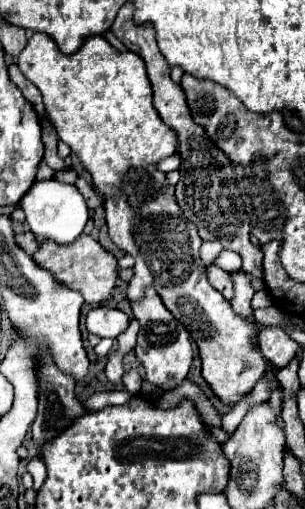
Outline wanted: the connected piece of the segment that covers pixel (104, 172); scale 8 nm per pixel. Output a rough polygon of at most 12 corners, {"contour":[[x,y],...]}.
{"contour":[[34,34],[16,64],[106,196],[136,260],[234,406],[264,376],[264,326],[204,278],[196,226],[156,162],[178,136],[144,60]]}

